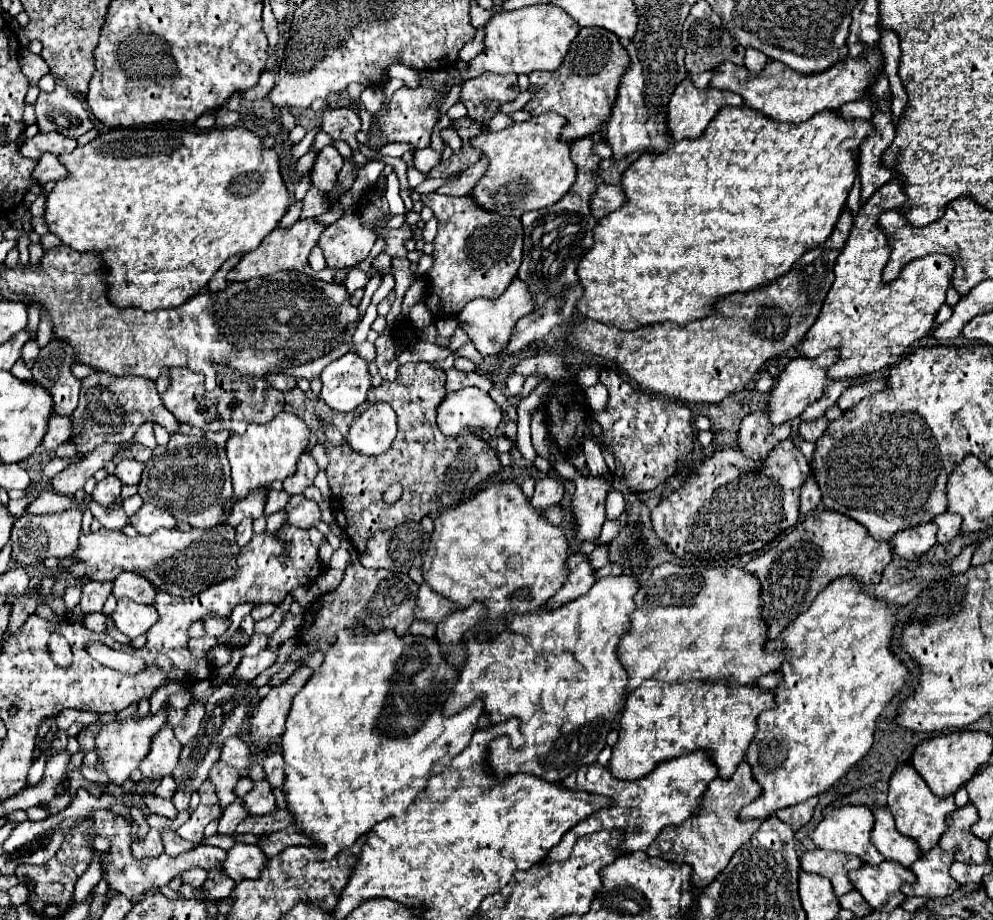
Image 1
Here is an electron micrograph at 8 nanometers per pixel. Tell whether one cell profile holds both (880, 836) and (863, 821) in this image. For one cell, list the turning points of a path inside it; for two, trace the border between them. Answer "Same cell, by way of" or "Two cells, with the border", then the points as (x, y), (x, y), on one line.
Two cells, with the border (873, 810), (875, 824), (870, 834), (870, 840), (884, 857), (884, 860)

